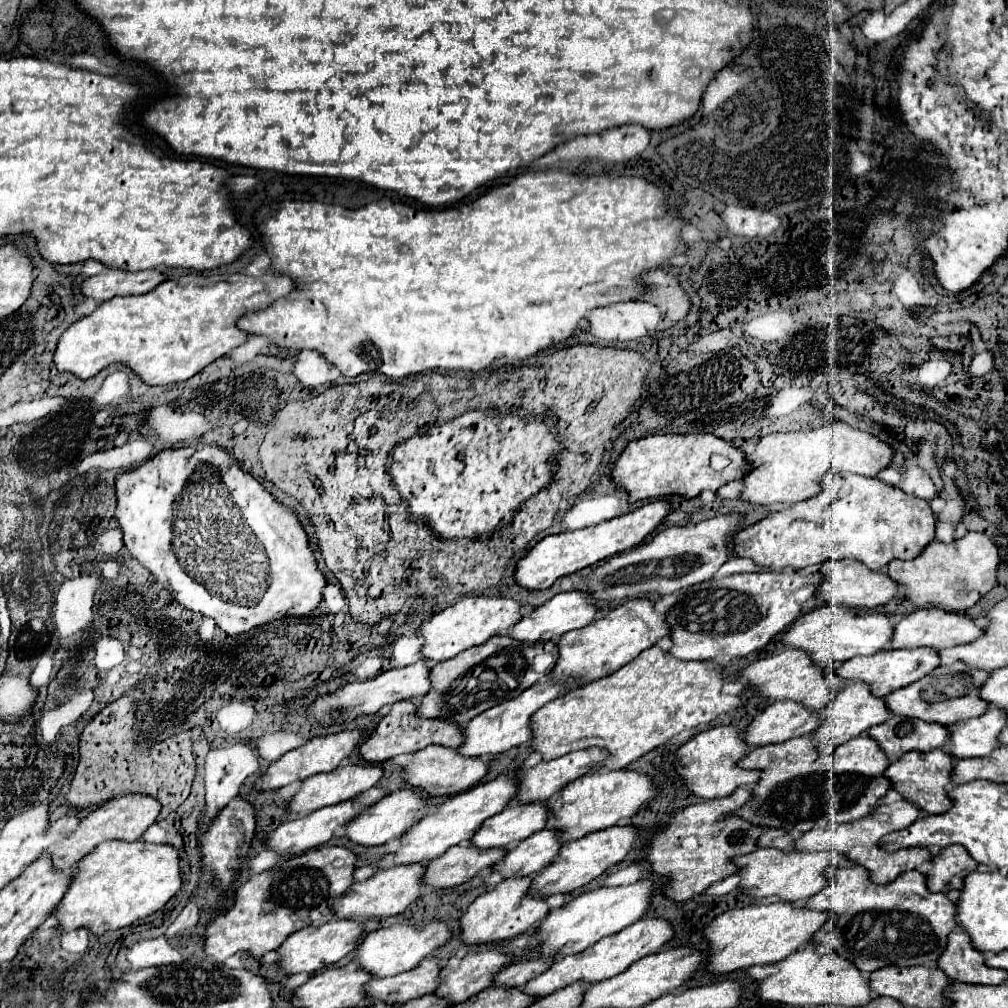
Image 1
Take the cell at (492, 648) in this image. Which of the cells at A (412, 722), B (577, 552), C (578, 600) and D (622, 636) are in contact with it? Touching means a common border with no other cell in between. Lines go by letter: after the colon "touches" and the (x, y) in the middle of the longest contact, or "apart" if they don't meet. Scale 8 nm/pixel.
A: touches (434, 718)
B: apart
C: touches (527, 642)
D: touches (555, 661)

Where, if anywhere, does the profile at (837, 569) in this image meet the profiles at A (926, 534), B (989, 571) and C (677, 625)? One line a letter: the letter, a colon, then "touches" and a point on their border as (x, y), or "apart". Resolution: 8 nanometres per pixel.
A: touches (852, 559)
B: touches (892, 580)
C: touches (819, 583)

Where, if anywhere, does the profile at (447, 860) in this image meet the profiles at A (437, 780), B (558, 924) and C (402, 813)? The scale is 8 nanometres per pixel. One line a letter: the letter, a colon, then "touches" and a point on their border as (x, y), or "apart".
A: apart
B: apart
C: apart

